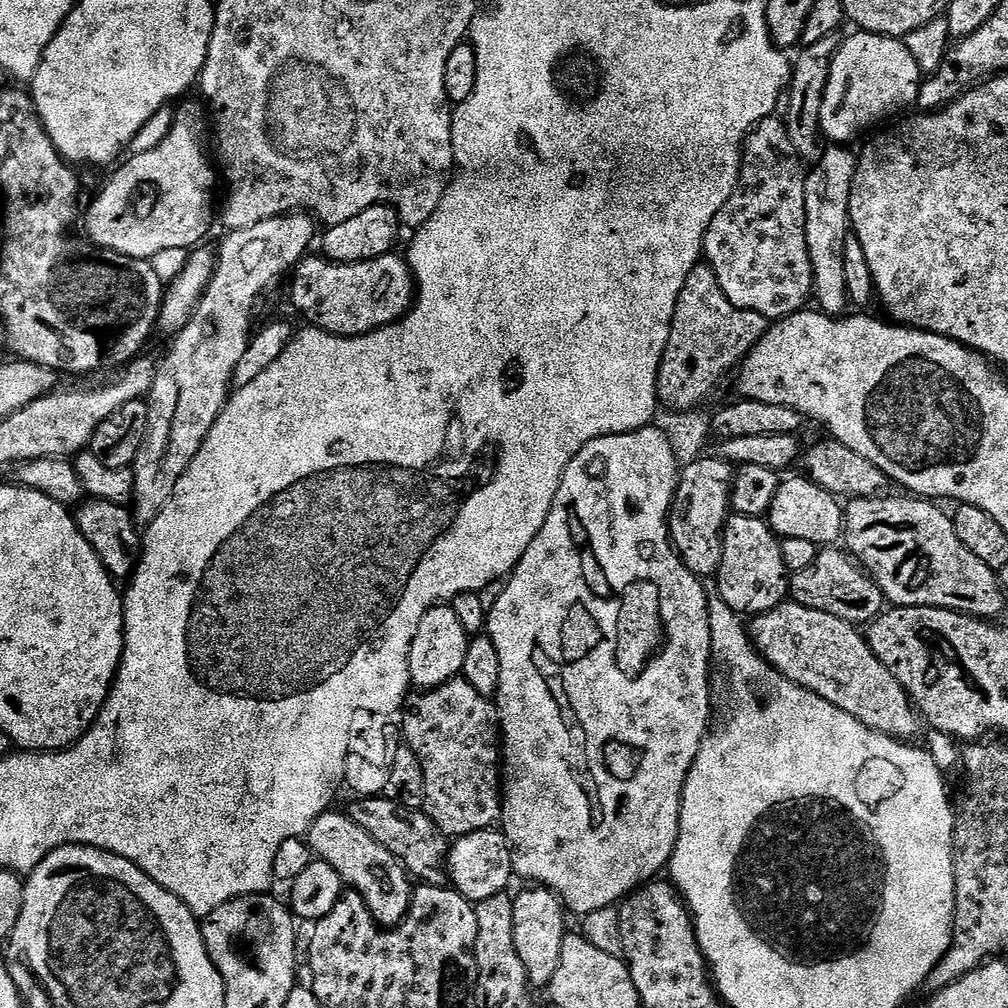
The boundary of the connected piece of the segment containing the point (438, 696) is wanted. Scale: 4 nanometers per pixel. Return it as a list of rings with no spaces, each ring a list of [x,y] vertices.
[[[457,678],[437,688],[417,691],[411,697],[403,716],[403,739],[407,747],[415,750],[416,757],[422,762],[422,770],[426,774],[426,798],[423,811],[428,813],[428,817],[438,826],[438,830],[442,830],[449,838],[455,838],[474,834],[483,828],[496,828],[504,815],[504,806],[502,733],[500,712],[495,703],[489,697],[480,694],[478,690],[474,690],[467,680]]]

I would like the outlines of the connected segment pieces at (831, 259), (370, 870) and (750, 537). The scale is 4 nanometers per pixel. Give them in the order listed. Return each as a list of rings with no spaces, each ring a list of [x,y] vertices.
[[[828,146],[821,151],[816,169],[807,173],[806,186],[806,244],[812,262],[812,290],[819,311],[839,317],[849,307],[846,290],[844,251],[850,234],[850,194],[858,163],[857,153],[848,146]]]
[[[337,810],[324,812],[309,826],[306,839],[313,853],[328,863],[341,876],[343,883],[359,893],[372,916],[382,926],[401,924],[412,905],[414,880],[403,862],[386,850],[362,826],[354,823],[351,815]]]
[[[729,515],[724,523],[724,549],[722,562],[714,583],[720,587],[719,599],[726,602],[726,606],[733,608],[744,618],[755,618],[763,612],[774,610],[779,604],[785,603],[790,596],[790,573],[780,549],[780,540],[772,530],[767,519],[758,516]]]

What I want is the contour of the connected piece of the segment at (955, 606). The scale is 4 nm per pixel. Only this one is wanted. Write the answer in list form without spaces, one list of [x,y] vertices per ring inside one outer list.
[[[881,494],[878,496],[862,496],[852,498],[847,501],[846,511],[844,514],[844,535],[843,539],[848,540],[846,548],[849,553],[866,569],[869,576],[876,581],[877,586],[884,591],[885,601],[889,605],[897,608],[945,608],[951,612],[962,612],[966,616],[974,616],[977,618],[1000,618],[1004,612],[1004,597],[1006,592],[1001,587],[1000,578],[997,569],[986,566],[986,562],[982,562],[982,558],[978,558],[978,554],[970,554],[970,550],[966,550],[966,546],[962,542],[962,538],[958,538],[956,533],[956,525],[953,517],[943,512],[943,507],[937,506],[933,501],[927,498],[913,498],[908,494],[900,494],[904,496],[888,496],[889,494]]]

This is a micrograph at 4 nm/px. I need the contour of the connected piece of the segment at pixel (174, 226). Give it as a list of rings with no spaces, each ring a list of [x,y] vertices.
[[[183,104],[179,105],[180,112],[178,108],[175,113],[170,134],[162,138],[162,146],[146,150],[146,154],[129,155],[129,160],[125,159],[115,169],[117,172],[109,178],[108,185],[100,192],[100,197],[89,206],[84,228],[88,231],[85,232],[87,239],[97,248],[109,248],[135,260],[151,260],[154,254],[162,250],[191,250],[197,247],[203,241],[200,239],[211,230],[212,191],[216,188],[216,180],[218,184],[218,172],[209,152],[209,141],[208,144],[204,141],[204,135],[207,132],[209,135],[210,124],[201,105],[200,109],[196,104]]]

